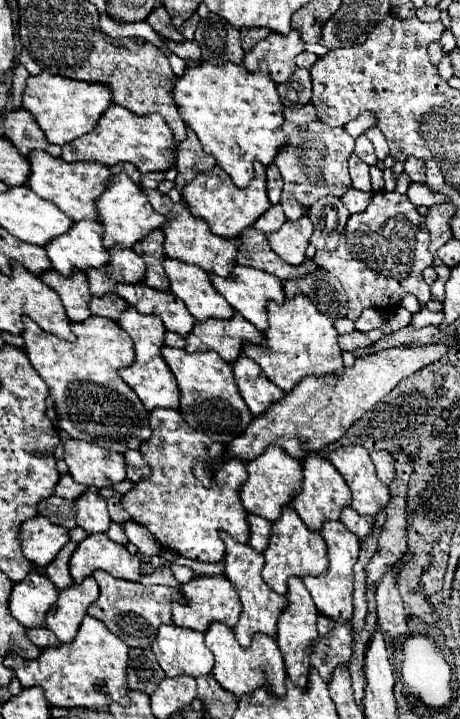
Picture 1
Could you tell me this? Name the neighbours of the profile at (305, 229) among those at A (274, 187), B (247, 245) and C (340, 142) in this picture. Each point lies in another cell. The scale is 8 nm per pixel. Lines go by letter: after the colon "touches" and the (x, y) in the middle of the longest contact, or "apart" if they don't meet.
A: apart
B: touches (279, 256)
C: touches (296, 219)

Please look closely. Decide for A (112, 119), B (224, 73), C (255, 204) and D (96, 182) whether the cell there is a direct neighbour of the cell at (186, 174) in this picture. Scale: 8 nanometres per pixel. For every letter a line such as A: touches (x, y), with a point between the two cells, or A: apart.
A: touches (175, 155)
B: touches (197, 137)
C: touches (190, 181)
D: apart

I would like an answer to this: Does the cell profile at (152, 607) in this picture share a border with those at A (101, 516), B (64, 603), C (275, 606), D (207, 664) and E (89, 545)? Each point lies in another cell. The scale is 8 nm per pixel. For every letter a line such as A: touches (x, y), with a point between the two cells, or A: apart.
A: apart
B: touches (98, 593)
C: apart
D: touches (157, 632)
E: touches (115, 577)

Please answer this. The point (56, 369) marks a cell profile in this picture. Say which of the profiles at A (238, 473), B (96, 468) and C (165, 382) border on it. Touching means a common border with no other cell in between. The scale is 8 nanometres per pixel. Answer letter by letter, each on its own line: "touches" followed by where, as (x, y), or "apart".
A: touches (151, 432)
B: touches (98, 445)
C: touches (130, 365)

